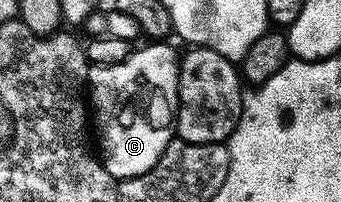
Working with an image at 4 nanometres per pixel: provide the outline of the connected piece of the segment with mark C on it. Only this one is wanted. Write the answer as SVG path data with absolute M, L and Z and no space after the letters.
M142 46L136 47L131 55L125 57L121 62L116 64L96 64L88 67L87 84L89 85L89 104L93 109L93 124L99 127L99 148L103 169L111 175L116 182L128 180L134 176L145 174L149 170L153 170L153 166L157 166L157 162L161 158L161 154L165 154L165 150L169 146L169 142L173 139L173 129L175 127L175 110L179 106L179 62L181 56L176 52L146 52Z

